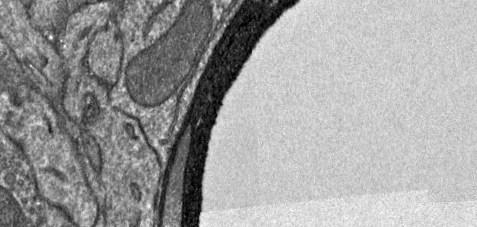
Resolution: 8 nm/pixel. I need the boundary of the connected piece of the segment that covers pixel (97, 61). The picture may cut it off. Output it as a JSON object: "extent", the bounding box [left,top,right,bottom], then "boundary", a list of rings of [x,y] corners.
{"extent":[85,20,122,87],"boundary":[[[114,20],[100,29],[88,46],[85,65],[94,77],[108,87],[118,80],[122,49],[121,35]]]}

